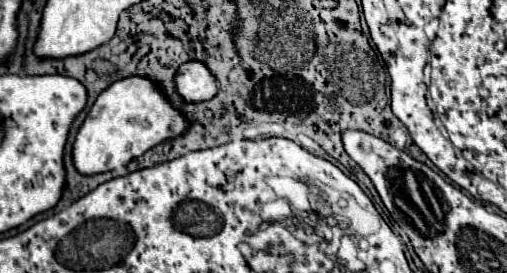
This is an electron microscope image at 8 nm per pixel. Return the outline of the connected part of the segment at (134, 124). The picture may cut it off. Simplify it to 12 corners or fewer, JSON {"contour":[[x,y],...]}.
{"contour":[[148,78],[106,88],[80,126],[82,176],[116,170],[184,134]]}

